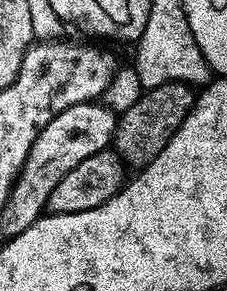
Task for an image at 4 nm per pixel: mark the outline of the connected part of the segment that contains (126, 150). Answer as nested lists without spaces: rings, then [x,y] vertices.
[[[162,82],[160,86],[146,89],[131,108],[120,111],[115,135],[115,150],[130,167],[144,168],[163,152],[181,121],[188,116],[195,101],[195,90],[184,82]]]

